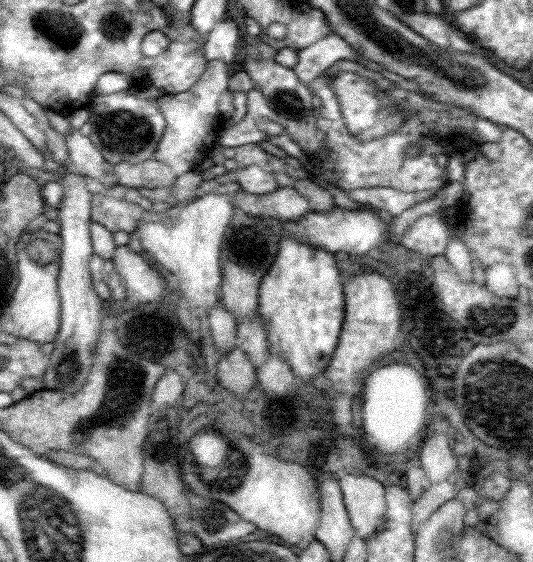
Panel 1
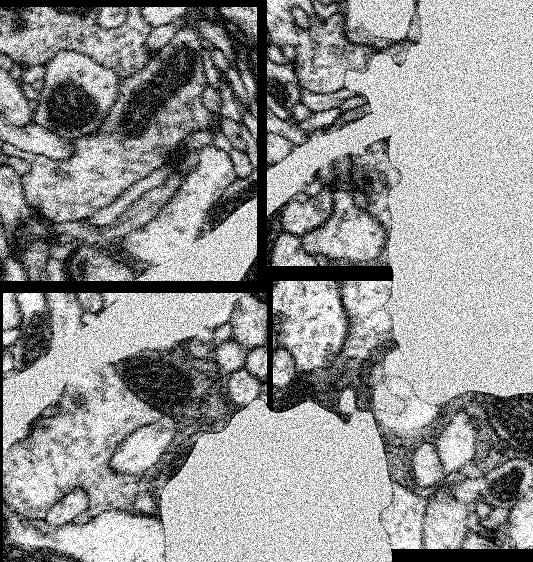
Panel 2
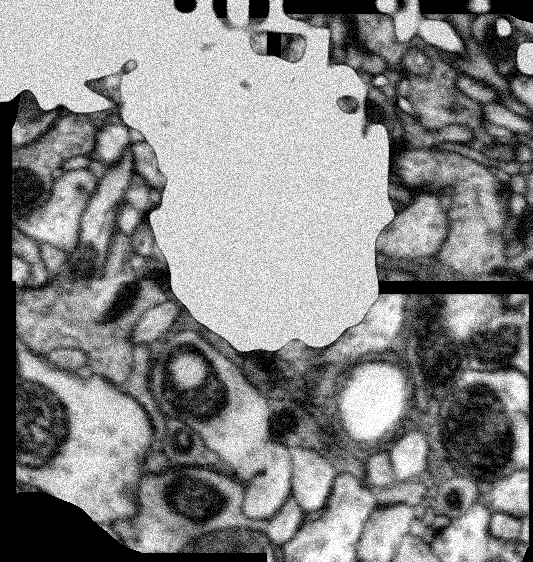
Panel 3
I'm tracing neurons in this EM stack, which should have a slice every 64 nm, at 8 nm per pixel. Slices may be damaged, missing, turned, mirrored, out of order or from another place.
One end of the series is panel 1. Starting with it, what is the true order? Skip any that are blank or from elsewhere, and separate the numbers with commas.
1, 3, 2

